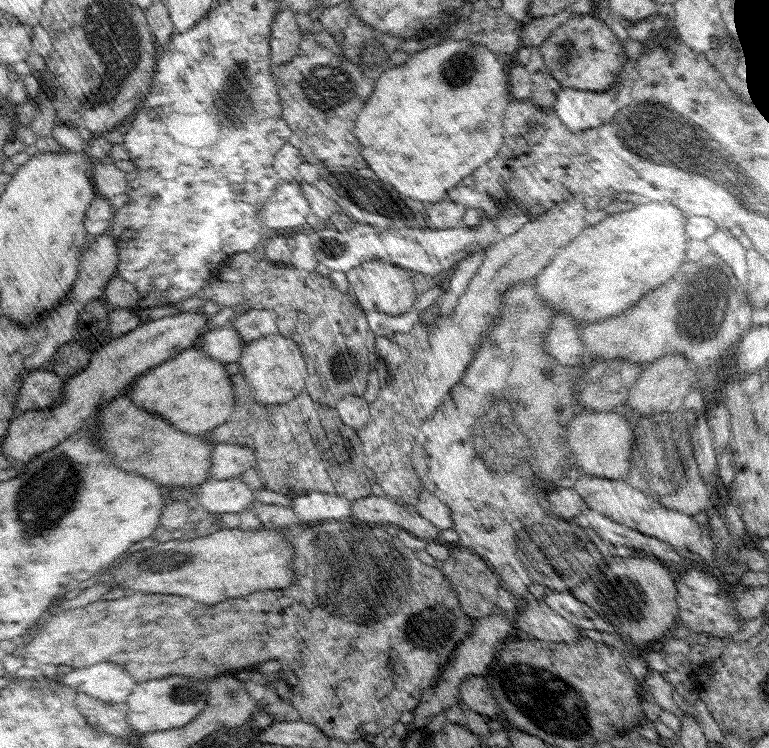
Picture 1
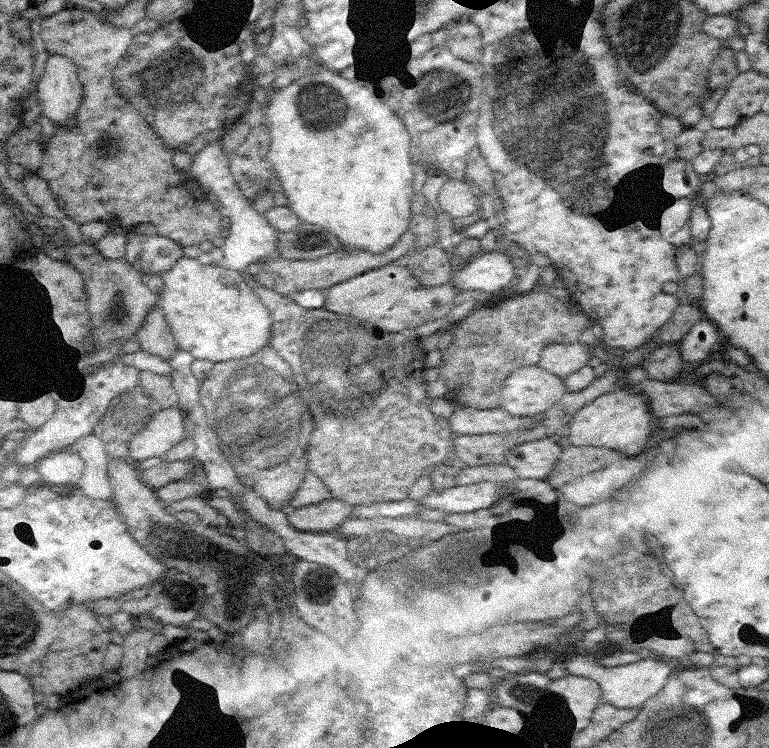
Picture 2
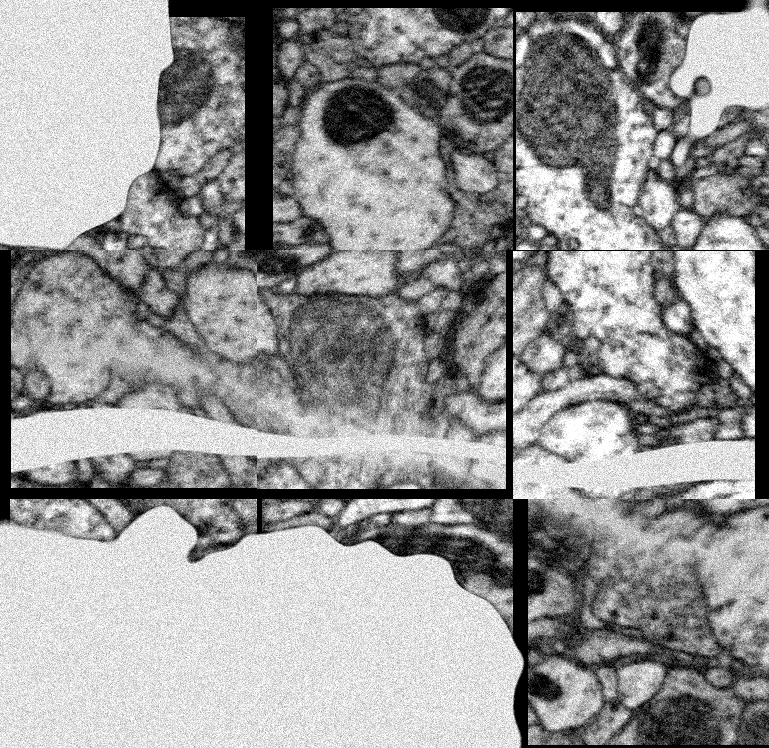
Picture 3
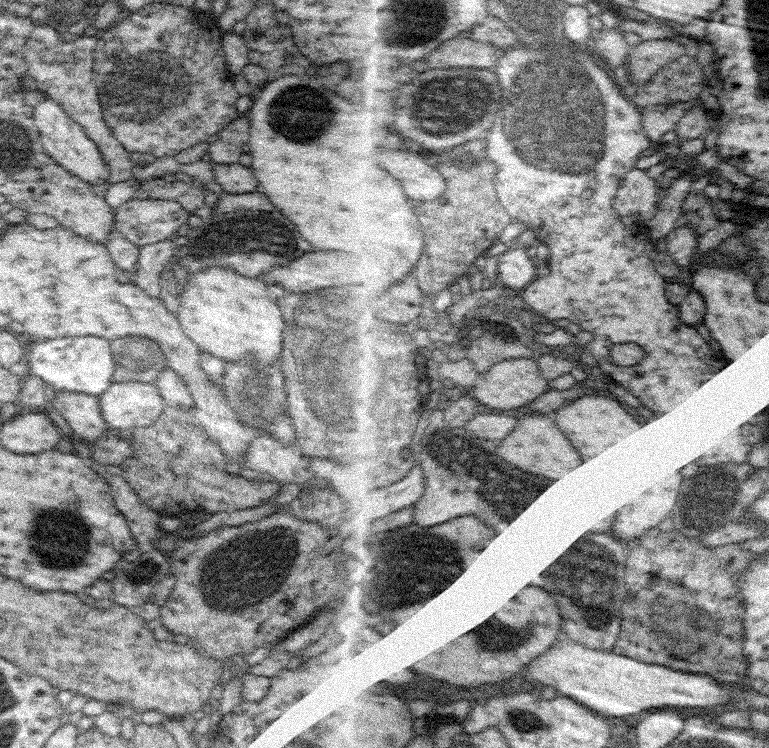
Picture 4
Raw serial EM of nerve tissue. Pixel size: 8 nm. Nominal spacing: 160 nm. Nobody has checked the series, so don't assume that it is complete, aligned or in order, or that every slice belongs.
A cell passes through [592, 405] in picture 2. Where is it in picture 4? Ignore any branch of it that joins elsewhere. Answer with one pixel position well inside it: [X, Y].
[607, 436]

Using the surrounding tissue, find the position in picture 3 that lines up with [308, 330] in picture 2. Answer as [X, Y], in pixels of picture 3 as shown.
[295, 313]

